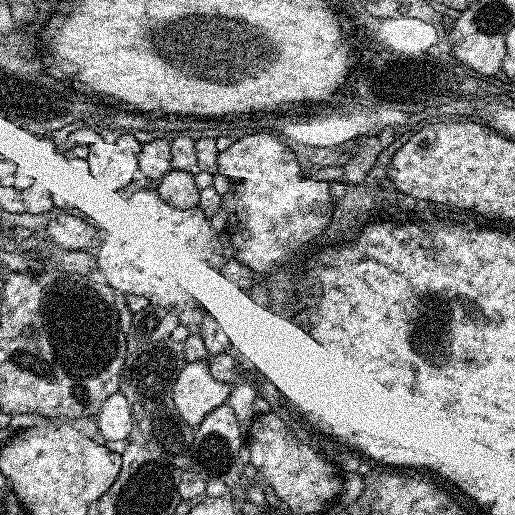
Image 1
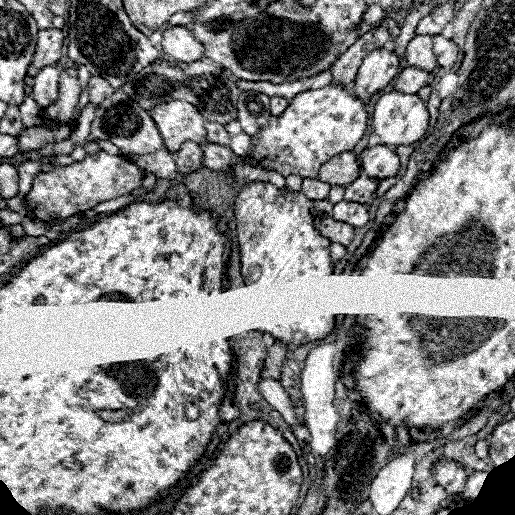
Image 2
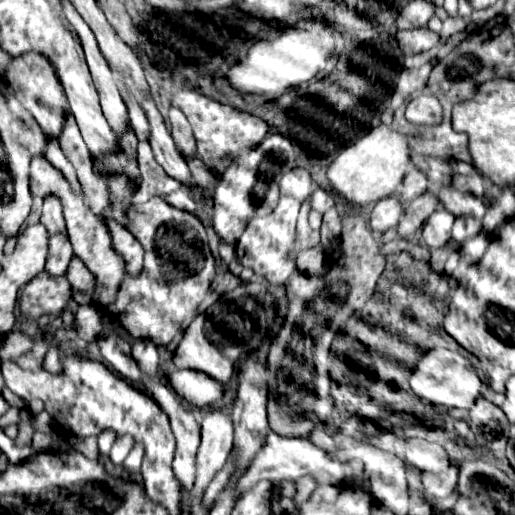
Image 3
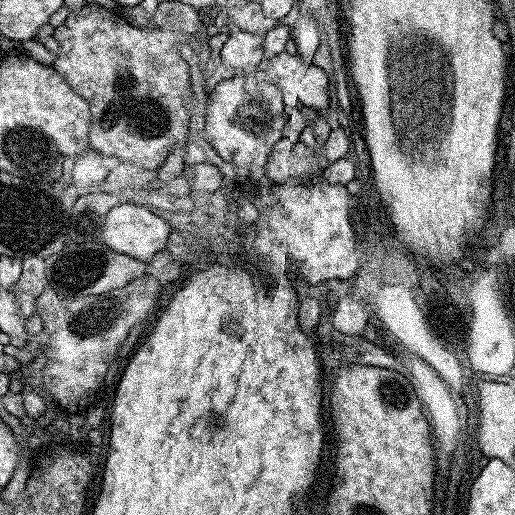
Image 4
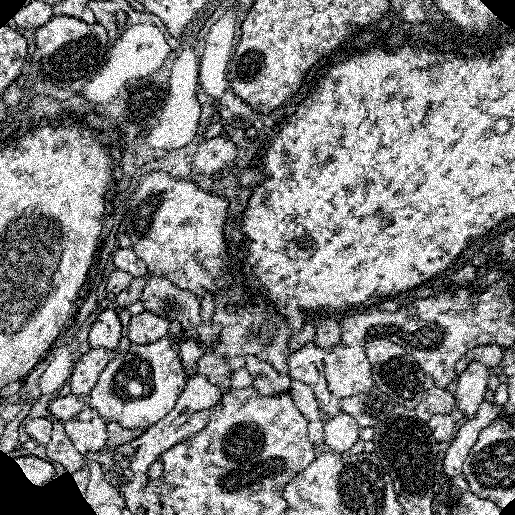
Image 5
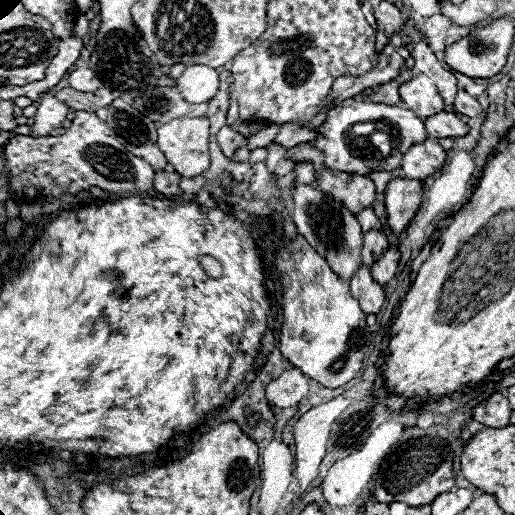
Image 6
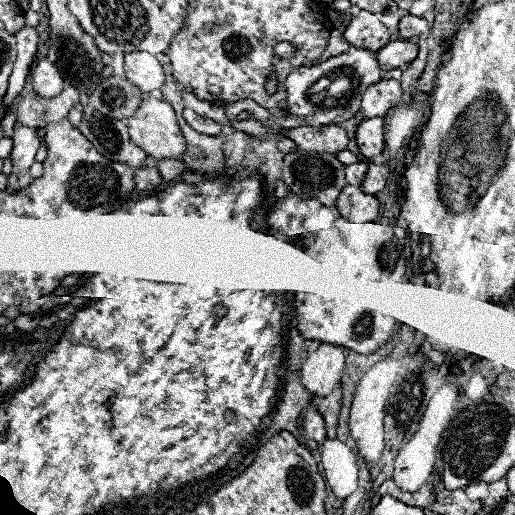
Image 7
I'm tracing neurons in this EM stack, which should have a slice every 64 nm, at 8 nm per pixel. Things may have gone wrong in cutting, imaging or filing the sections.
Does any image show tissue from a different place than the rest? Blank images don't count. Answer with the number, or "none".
3

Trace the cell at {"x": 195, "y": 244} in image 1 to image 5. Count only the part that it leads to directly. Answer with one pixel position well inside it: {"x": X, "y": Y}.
{"x": 158, "y": 365}

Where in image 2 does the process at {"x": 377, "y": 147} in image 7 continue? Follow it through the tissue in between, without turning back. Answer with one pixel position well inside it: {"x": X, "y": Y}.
{"x": 379, "y": 163}

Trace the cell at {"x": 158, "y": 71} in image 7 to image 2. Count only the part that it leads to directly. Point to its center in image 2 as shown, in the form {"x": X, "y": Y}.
{"x": 178, "y": 43}

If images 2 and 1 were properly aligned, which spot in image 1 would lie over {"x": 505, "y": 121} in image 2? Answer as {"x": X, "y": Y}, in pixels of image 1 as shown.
{"x": 42, "y": 61}

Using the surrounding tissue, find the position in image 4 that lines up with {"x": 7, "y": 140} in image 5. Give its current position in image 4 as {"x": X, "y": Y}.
{"x": 491, "y": 176}

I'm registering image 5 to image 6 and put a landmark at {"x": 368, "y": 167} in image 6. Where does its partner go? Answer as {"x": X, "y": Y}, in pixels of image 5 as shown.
{"x": 134, "y": 352}

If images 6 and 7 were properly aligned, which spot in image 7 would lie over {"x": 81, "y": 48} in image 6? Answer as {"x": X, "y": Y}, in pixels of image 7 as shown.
{"x": 34, "y": 42}

